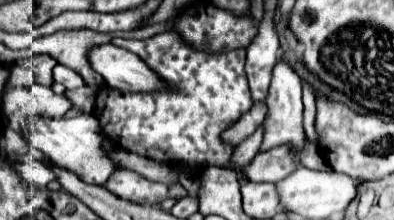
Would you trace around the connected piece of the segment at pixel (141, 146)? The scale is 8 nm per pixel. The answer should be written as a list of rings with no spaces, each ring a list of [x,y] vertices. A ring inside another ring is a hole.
[[[160,33],[147,40],[128,40],[113,38],[112,44],[124,47],[132,53],[136,53],[152,71],[158,73],[162,81],[168,83],[168,89],[164,91],[152,91],[152,93],[130,93],[122,89],[114,89],[110,85],[102,87],[96,93],[96,105],[94,115],[100,123],[100,131],[106,139],[118,143],[124,151],[136,153],[140,157],[158,161],[158,163],[188,163],[190,167],[228,167],[238,169],[232,163],[234,145],[222,139],[222,133],[232,127],[246,111],[252,107],[252,95],[248,87],[248,79],[244,73],[244,57],[246,49],[234,49],[228,53],[204,53],[194,49],[188,41],[182,39],[180,33]]]

